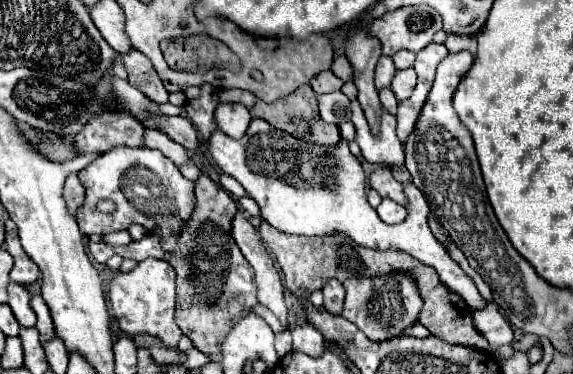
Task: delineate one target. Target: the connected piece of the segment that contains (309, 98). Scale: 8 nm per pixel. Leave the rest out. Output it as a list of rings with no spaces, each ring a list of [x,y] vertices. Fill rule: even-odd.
[[[302,84],[300,88],[296,88],[294,92],[290,92],[290,96],[286,94],[284,98],[278,98],[272,104],[266,104],[262,100],[256,100],[256,104],[250,108],[254,118],[262,118],[268,124],[272,124],[274,128],[288,132],[308,144],[320,144],[324,148],[328,146],[336,146],[340,142],[340,130],[336,124],[326,124],[320,114],[318,114],[318,104],[316,104],[316,94],[308,84]]]

